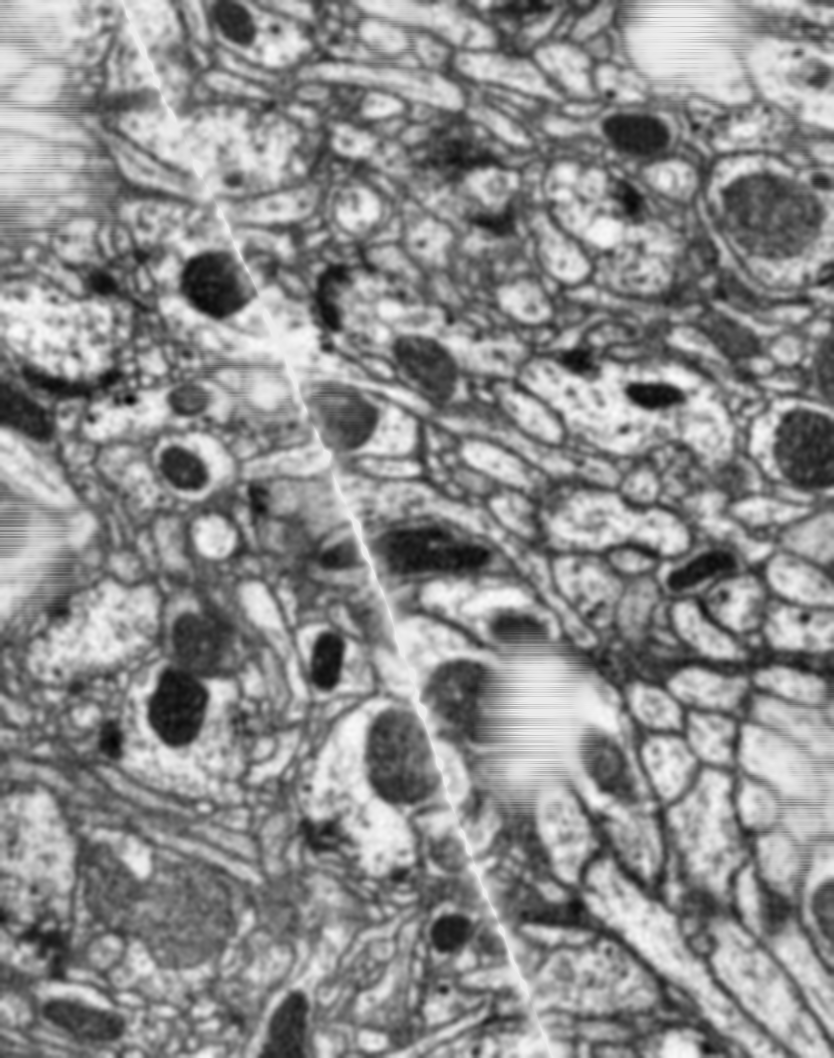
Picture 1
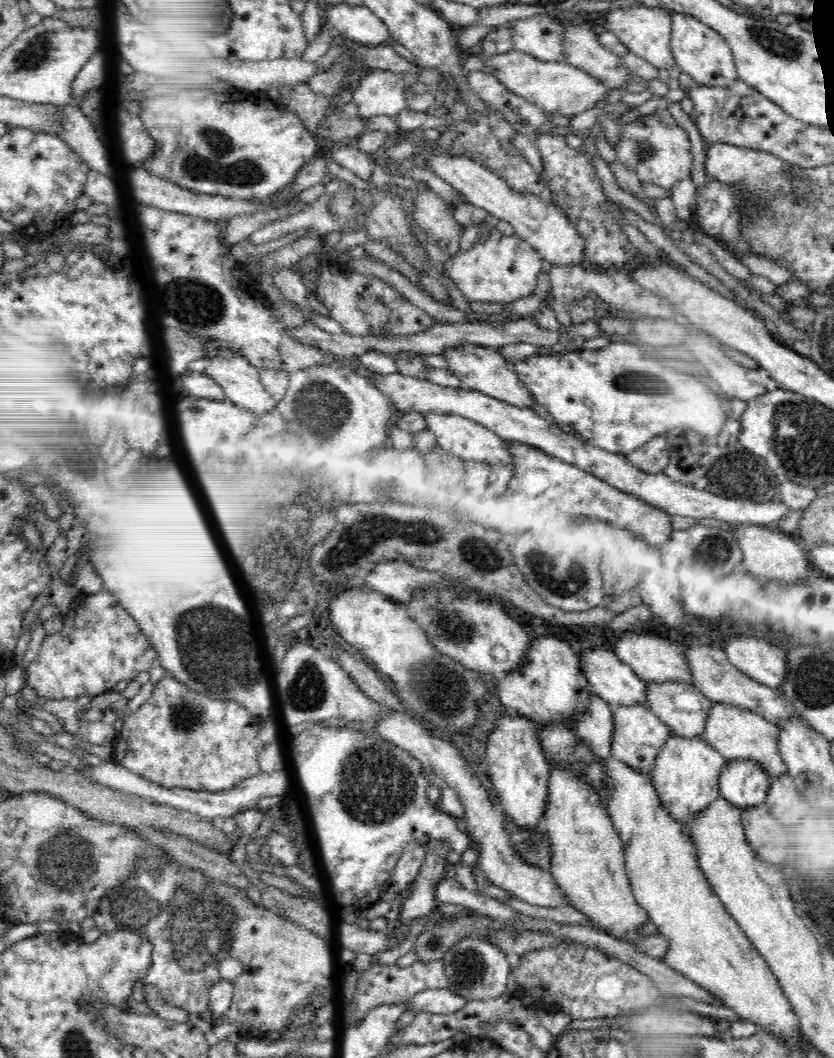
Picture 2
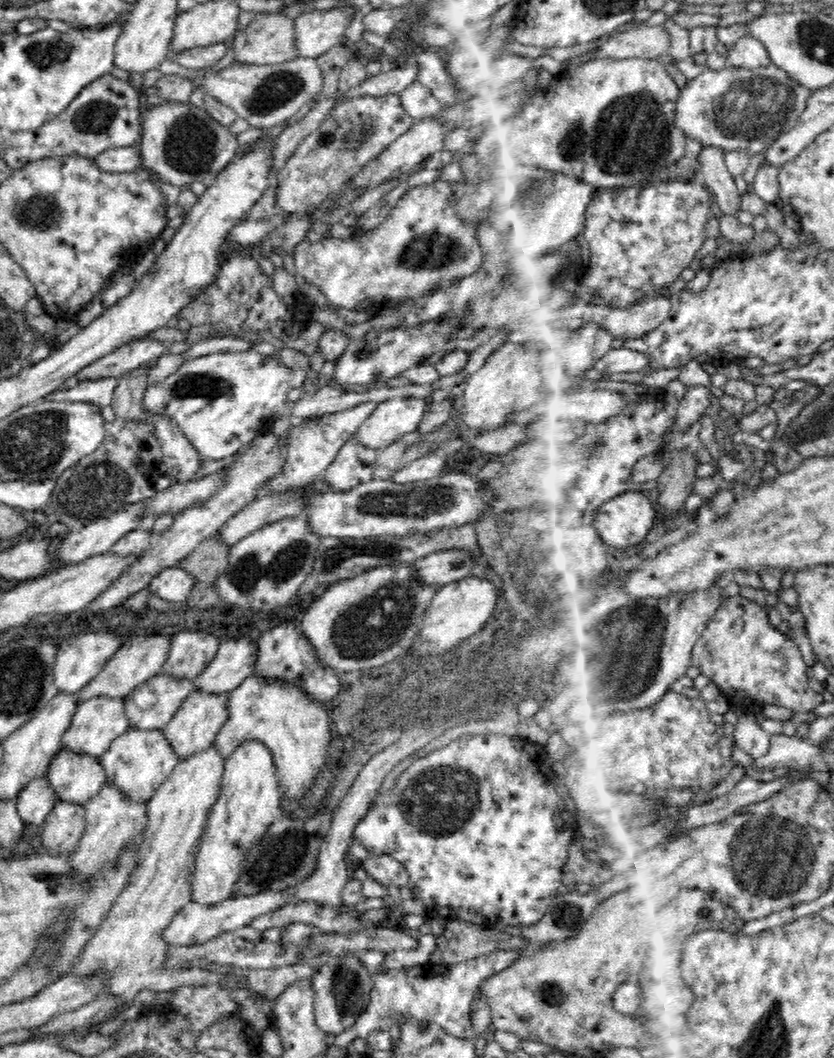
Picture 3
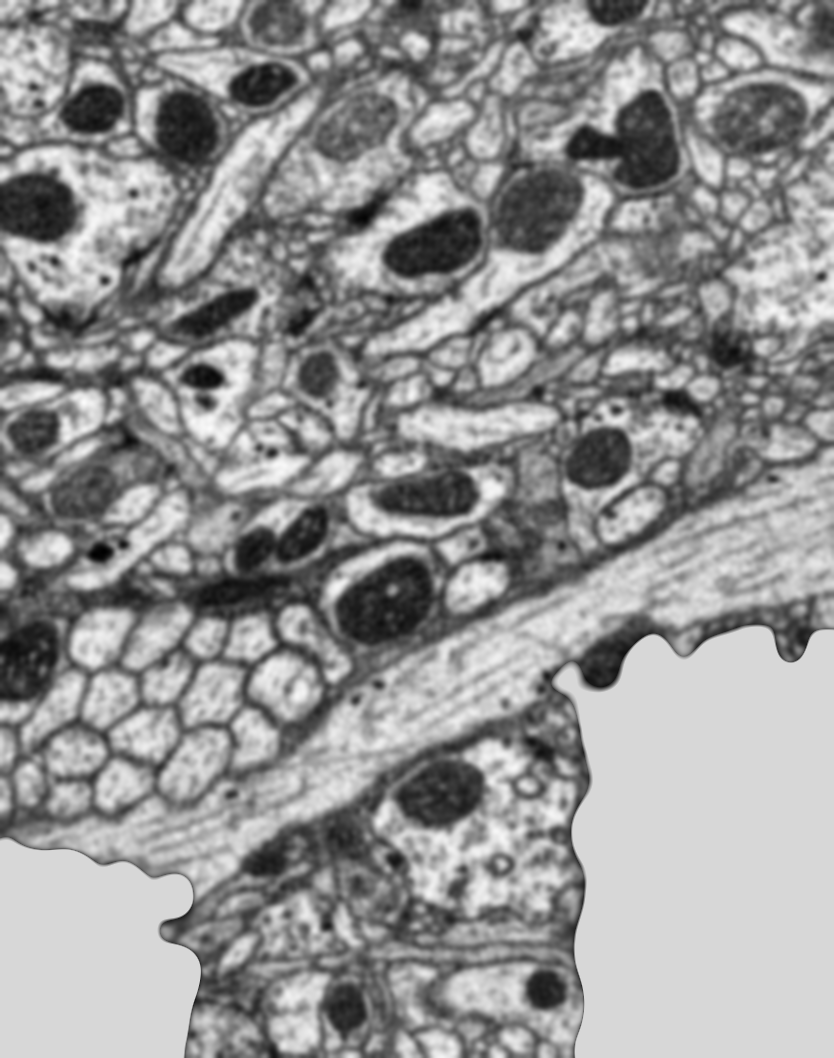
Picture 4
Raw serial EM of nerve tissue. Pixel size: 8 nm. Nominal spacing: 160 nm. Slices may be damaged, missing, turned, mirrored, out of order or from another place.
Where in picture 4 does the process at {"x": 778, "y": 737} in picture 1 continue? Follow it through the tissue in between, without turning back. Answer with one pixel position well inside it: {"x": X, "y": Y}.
{"x": 113, "y": 693}

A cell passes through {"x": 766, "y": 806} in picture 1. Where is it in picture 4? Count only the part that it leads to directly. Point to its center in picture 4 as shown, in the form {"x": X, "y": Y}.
{"x": 75, "y": 752}

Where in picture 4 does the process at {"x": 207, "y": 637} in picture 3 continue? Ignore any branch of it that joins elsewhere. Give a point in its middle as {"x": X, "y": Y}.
{"x": 205, "y": 640}

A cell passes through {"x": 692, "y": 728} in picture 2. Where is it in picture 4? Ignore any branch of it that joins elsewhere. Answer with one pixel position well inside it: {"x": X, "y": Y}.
{"x": 162, "y": 685}

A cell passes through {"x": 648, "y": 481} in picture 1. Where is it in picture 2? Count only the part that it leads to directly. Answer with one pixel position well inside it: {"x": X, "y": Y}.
{"x": 652, "y": 458}

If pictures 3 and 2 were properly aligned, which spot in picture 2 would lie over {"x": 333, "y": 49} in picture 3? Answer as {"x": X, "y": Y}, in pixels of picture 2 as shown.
{"x": 497, "y": 45}

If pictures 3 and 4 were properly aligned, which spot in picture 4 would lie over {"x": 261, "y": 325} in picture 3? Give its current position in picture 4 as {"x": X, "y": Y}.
{"x": 259, "y": 317}

